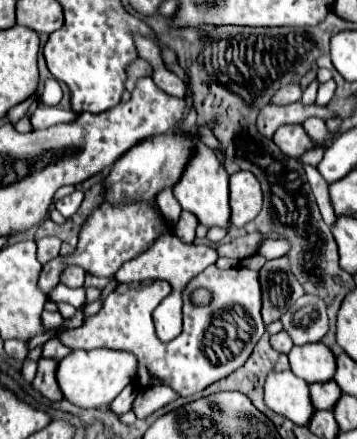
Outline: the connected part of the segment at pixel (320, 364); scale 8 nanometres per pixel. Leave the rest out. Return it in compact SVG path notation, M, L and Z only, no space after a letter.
M309 343L301 347L293 347L289 353L291 371L303 381L311 383L327 383L335 377L337 359L329 347L323 343Z

